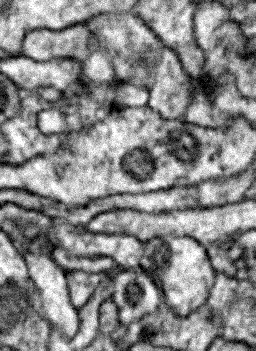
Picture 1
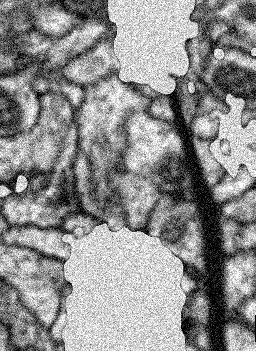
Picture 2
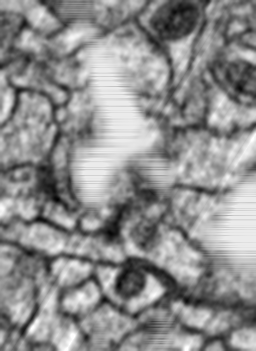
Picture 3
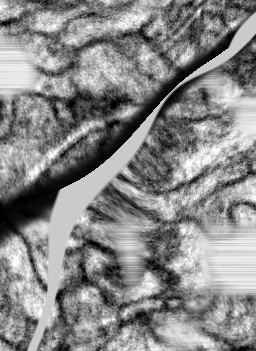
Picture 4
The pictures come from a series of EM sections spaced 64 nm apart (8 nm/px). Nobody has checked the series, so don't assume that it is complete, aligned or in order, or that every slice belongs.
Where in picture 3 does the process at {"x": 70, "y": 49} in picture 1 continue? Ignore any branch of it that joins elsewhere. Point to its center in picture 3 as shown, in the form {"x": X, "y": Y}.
{"x": 26, "y": 41}

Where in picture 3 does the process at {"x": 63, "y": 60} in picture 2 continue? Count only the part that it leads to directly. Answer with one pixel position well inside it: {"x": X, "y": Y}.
{"x": 75, "y": 33}

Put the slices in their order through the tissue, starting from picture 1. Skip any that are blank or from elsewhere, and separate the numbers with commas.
1, 4, 3, 2

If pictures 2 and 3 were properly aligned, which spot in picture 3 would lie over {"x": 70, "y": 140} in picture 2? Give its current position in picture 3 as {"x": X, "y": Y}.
{"x": 48, "y": 135}

